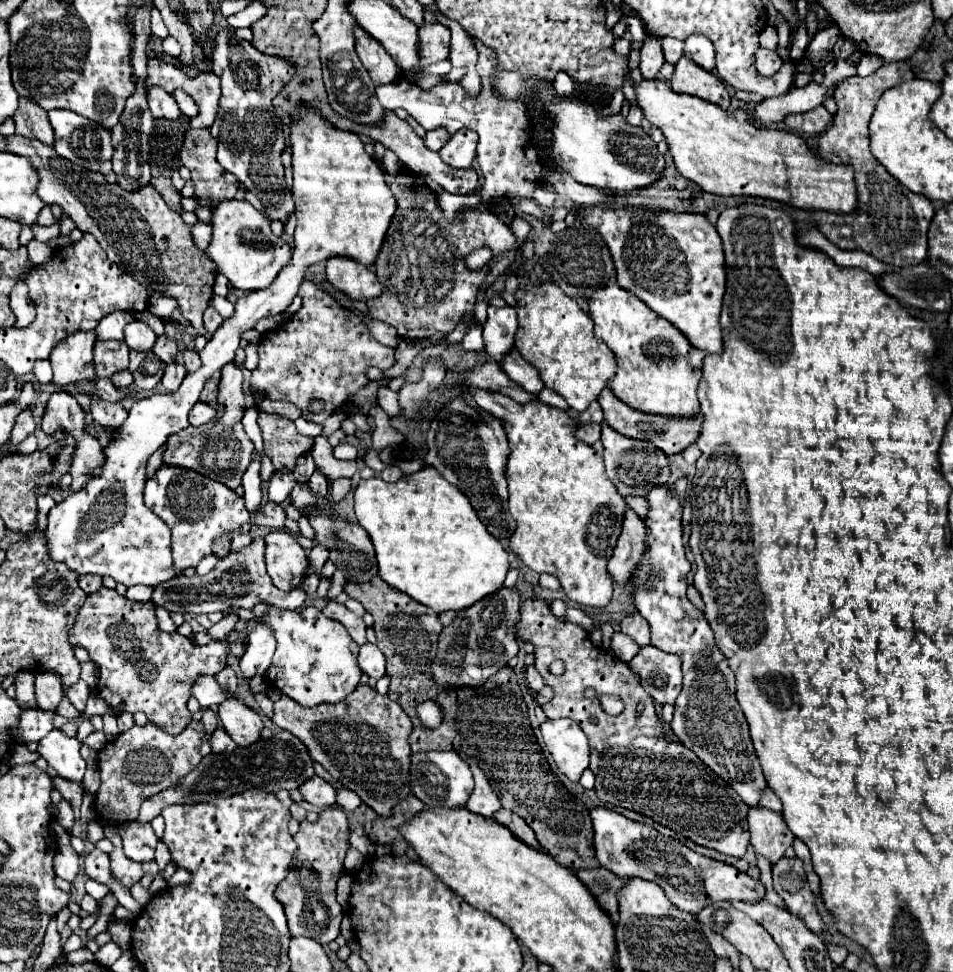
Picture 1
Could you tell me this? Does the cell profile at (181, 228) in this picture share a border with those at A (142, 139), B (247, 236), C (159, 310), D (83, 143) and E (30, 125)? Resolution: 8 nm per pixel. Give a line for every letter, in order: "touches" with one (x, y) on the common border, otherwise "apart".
A: touches (131, 191)
B: touches (213, 261)
C: touches (174, 299)
D: touches (72, 162)
E: touches (33, 138)

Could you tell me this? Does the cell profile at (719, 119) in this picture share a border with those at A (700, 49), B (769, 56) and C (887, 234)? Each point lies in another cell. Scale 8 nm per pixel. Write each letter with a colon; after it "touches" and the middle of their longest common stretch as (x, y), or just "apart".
A: apart
B: apart
C: touches (855, 186)

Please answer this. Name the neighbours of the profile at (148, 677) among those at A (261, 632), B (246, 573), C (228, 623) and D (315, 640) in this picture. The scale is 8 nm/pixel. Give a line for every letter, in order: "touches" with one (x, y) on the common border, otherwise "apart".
A: touches (251, 631)
B: touches (265, 602)
C: touches (225, 637)
D: touches (265, 615)

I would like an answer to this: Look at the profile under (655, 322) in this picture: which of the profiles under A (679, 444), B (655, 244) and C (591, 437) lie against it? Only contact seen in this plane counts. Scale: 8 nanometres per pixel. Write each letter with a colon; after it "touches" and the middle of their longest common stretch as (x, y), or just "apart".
A: touches (648, 412)
B: touches (660, 316)
C: apart

